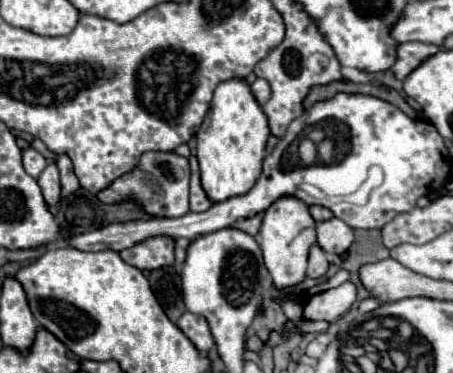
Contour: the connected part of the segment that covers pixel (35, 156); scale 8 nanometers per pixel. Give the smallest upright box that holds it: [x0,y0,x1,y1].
[22,147,46,177]

